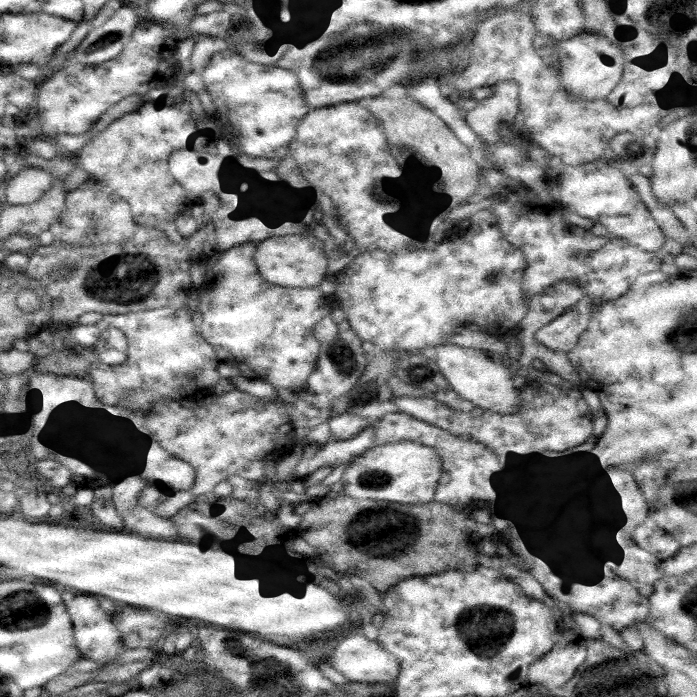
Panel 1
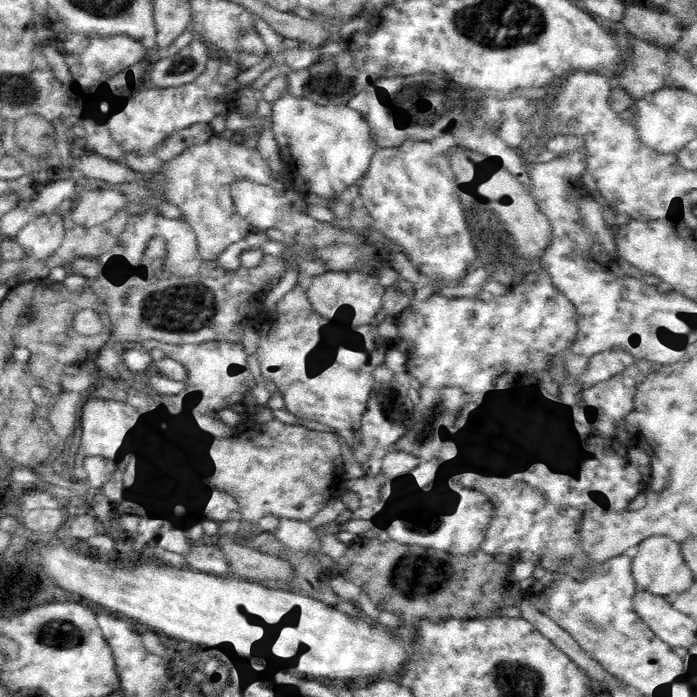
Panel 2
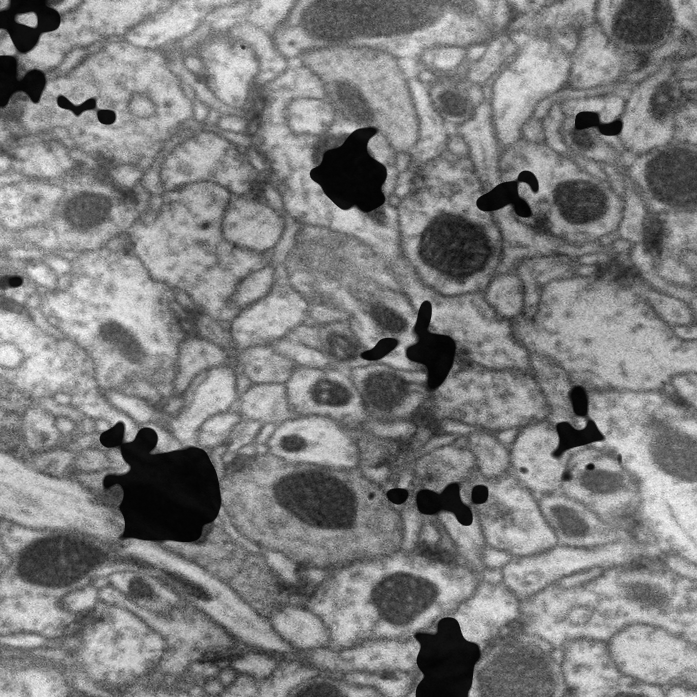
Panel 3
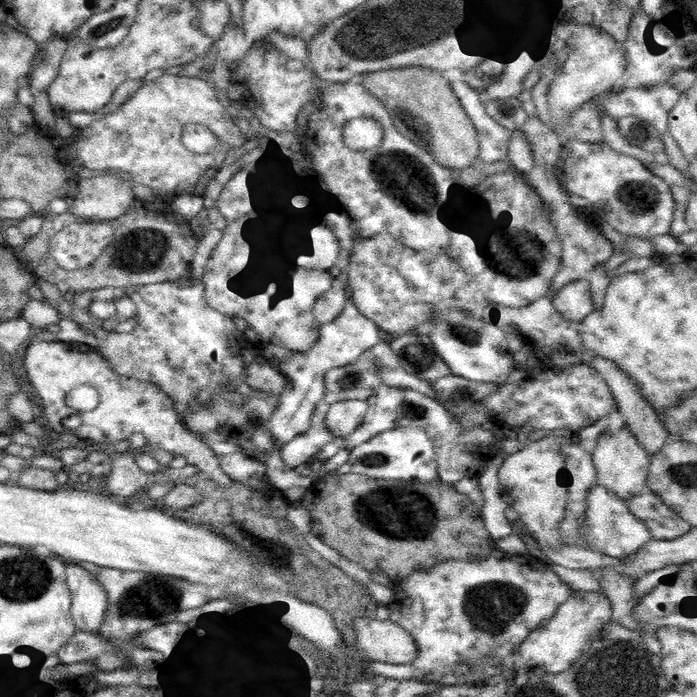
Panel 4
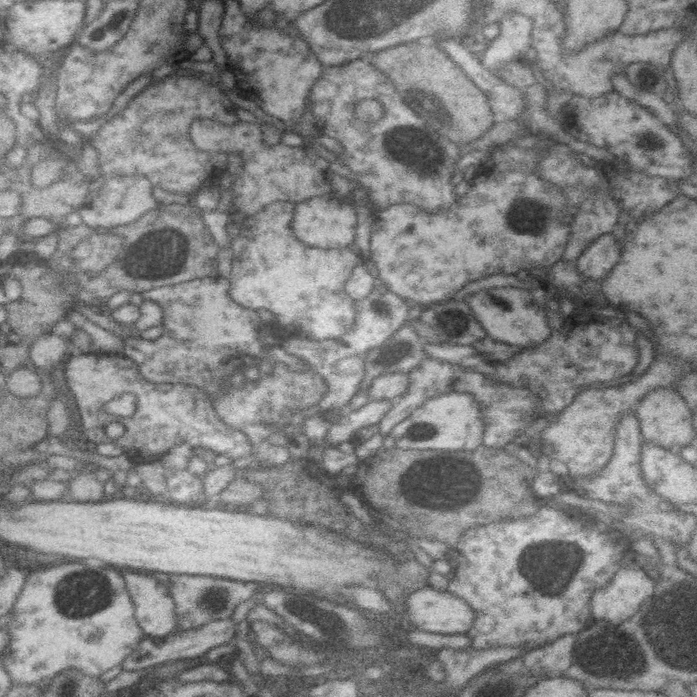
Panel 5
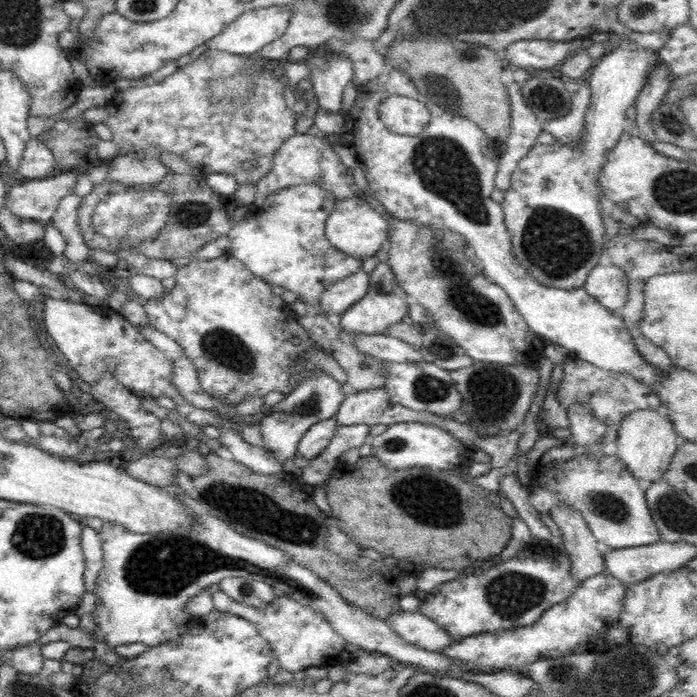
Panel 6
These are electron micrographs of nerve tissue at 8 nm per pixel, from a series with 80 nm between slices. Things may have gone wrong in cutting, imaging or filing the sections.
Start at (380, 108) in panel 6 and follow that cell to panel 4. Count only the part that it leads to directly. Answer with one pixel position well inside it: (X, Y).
(361, 134)

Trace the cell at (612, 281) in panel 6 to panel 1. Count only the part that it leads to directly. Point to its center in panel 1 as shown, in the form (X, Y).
(561, 336)

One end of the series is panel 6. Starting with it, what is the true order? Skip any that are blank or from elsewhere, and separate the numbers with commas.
6, 3, 4, 5, 1, 2

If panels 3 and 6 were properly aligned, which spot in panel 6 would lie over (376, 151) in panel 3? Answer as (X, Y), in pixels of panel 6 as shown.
(474, 149)

